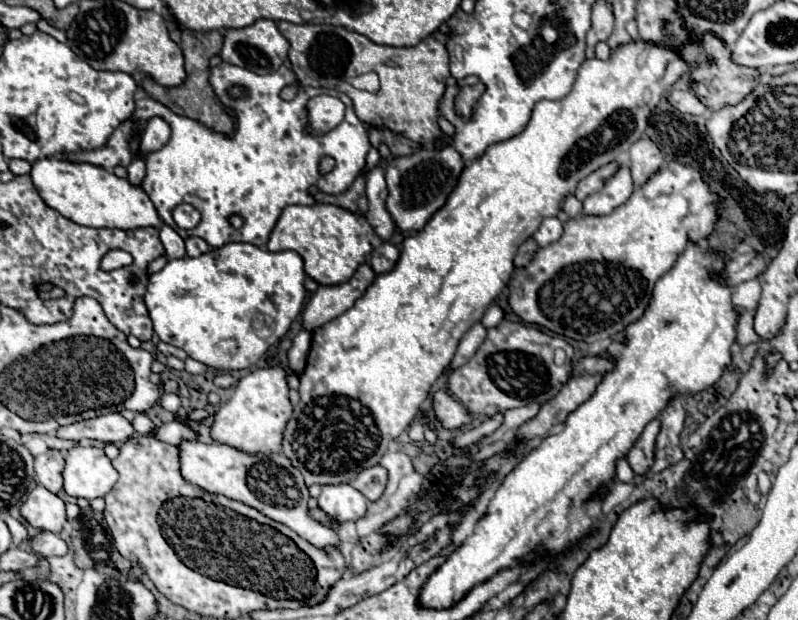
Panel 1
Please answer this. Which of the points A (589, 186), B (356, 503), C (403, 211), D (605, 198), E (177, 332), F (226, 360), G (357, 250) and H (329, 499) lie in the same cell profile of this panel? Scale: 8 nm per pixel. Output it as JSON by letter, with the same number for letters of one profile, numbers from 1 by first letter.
{"A":1,"B":2,"C":3,"D":4,"E":5,"F":5,"G":6,"H":2}

